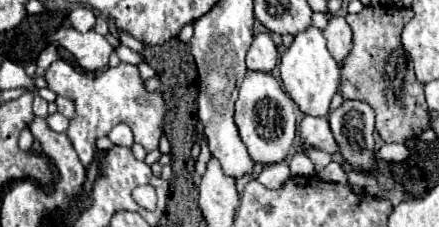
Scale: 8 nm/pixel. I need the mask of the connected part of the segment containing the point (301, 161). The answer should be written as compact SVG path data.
M298 150L290 160L288 160L288 166L292 170L292 176L314 176L314 164L312 160L308 158L306 152Z

